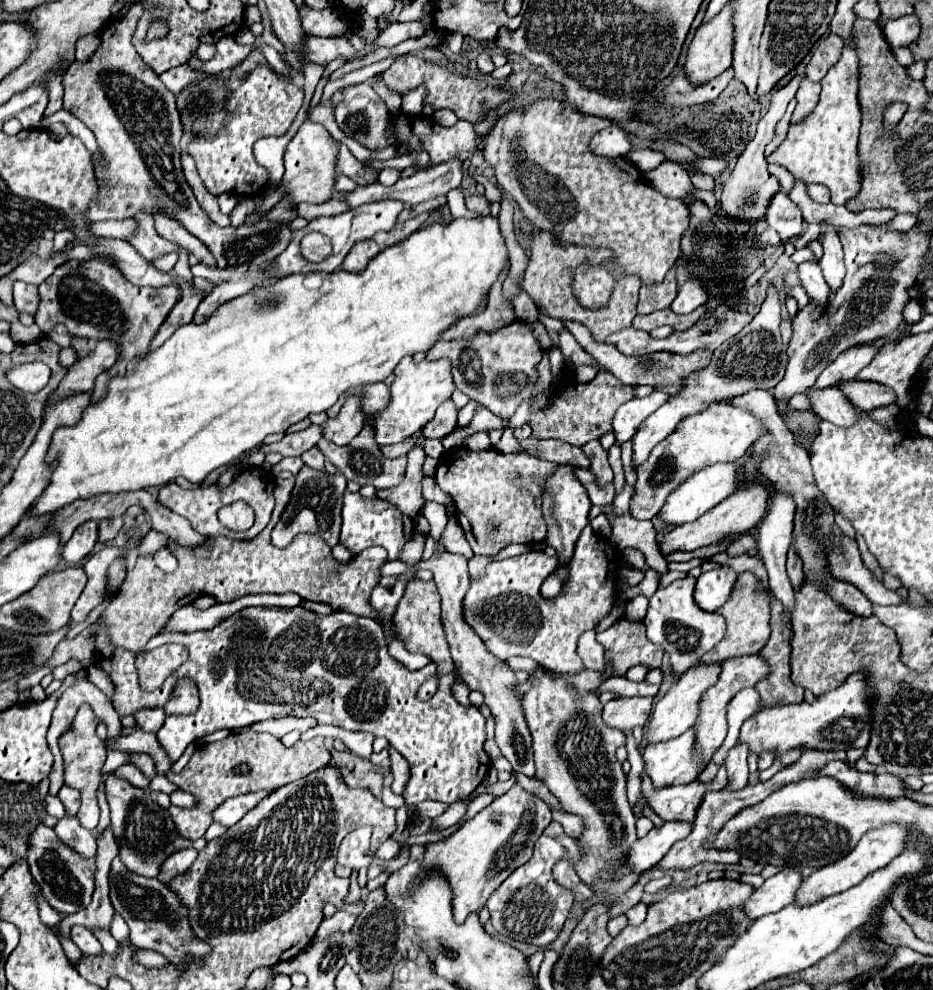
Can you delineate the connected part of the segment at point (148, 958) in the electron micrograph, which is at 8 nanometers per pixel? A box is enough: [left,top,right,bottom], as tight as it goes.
[135,947,169,968]

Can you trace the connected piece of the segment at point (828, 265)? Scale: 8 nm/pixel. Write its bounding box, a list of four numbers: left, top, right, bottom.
[820,225,846,289]

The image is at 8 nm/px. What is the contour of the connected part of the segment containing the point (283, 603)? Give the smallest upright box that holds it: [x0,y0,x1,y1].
[160,593,302,633]

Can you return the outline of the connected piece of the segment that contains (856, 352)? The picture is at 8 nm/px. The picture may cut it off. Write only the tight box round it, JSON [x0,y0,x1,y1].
[814,345,878,389]

